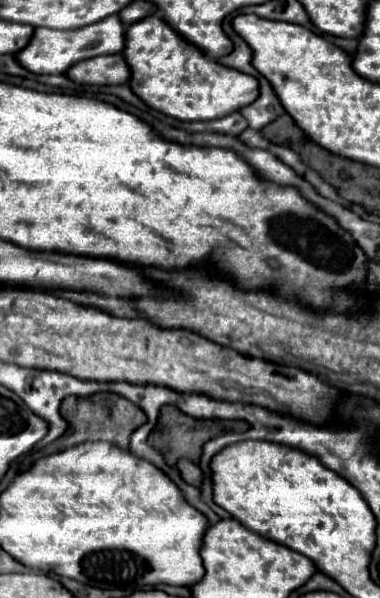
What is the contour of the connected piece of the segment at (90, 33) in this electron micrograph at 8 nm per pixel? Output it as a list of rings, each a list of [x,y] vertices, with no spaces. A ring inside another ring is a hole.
[[[108,16],[98,24],[89,24],[74,30],[56,30],[53,28],[36,28],[30,44],[16,54],[20,66],[34,74],[66,74],[70,66],[80,60],[88,60],[102,54],[116,54],[124,48],[124,28],[118,16]]]

